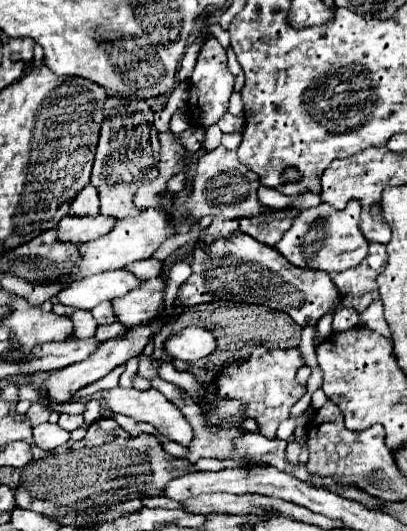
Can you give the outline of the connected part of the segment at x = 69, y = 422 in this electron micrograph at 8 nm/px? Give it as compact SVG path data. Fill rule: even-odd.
M61 413L59 415L59 427L65 429L65 431L75 431L79 427L83 427L83 415L67 415L67 413Z

